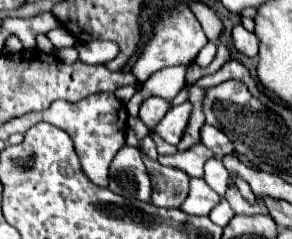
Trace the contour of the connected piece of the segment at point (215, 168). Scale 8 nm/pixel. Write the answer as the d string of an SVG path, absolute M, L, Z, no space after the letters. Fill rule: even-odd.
M212 157L212 159L206 161L206 165L204 165L204 181L216 193L220 193L220 197L224 197L228 181L230 181L230 175L228 175L228 169L224 167L224 163L218 157Z

